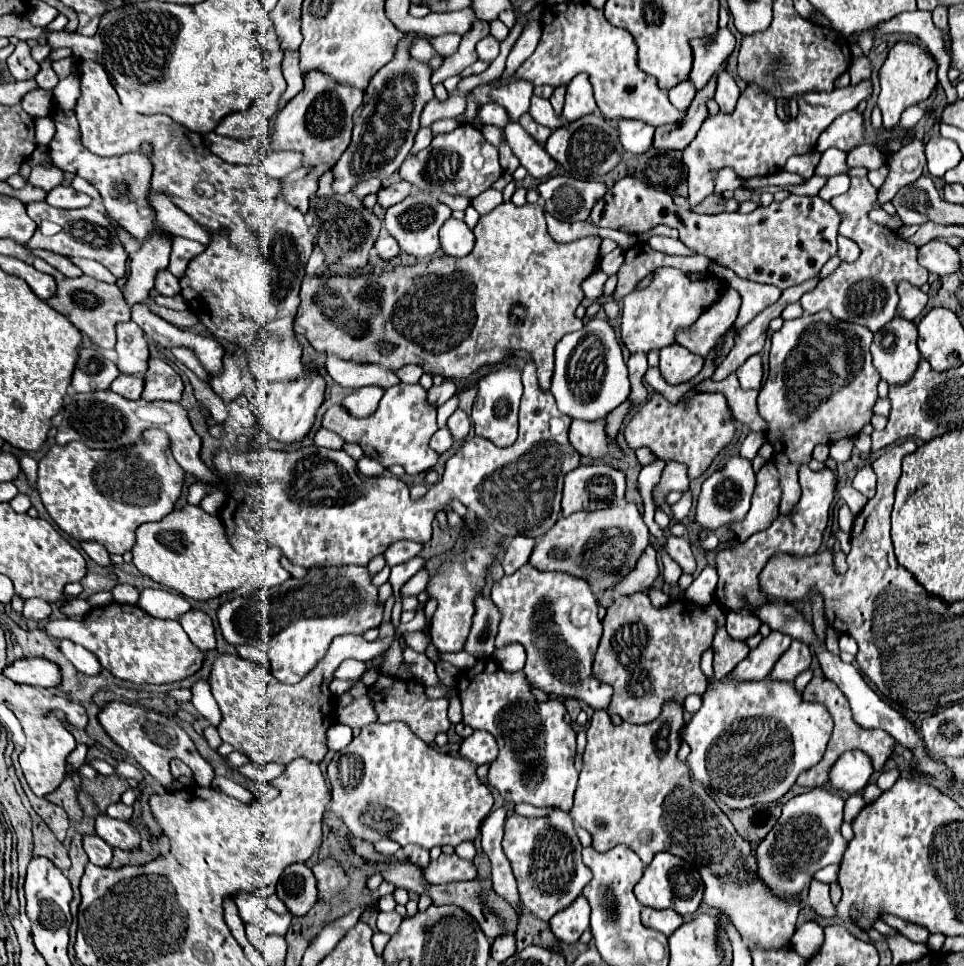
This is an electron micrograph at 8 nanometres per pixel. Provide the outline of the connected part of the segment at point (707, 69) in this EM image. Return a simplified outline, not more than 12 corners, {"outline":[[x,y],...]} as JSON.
{"outline":[[720,28],[716,38],[692,40],[690,82],[702,90],[734,50],[734,36]]}

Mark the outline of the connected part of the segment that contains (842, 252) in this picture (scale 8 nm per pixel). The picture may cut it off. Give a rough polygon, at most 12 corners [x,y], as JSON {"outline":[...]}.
{"outline":[[838,236],[838,258],[842,262],[856,262],[860,248]]}

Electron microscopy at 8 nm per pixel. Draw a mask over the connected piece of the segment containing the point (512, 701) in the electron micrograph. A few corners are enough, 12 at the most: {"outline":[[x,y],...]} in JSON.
{"outline":[[478,658],[462,722],[490,732],[488,784],[510,804],[572,792],[576,732],[524,670]]}

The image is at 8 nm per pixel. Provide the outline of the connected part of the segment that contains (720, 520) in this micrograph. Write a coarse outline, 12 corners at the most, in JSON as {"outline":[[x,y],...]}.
{"outline":[[730,458],[702,484],[698,526],[742,522],[754,492],[752,462]]}

